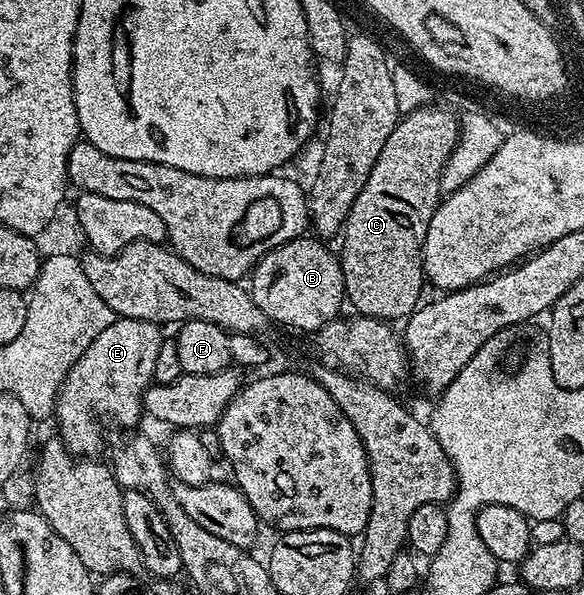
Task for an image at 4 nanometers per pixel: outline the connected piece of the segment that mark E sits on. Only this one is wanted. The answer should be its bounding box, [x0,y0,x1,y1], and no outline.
[54,317,164,459]

